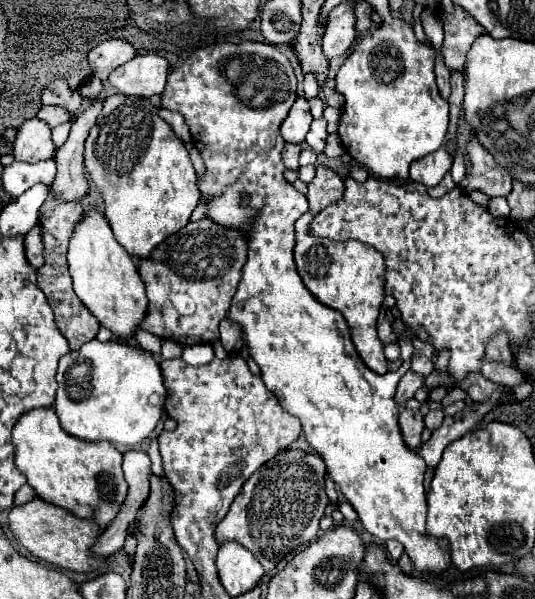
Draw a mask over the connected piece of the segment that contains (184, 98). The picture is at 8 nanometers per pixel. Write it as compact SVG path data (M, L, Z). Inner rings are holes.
M242 41L242 43L214 43L196 49L190 59L172 69L162 95L162 107L178 111L188 121L192 137L198 141L198 151L206 165L206 175L198 181L202 199L208 205L212 221L236 227L248 233L248 261L242 269L242 281L232 299L230 319L242 325L250 357L260 365L262 379L280 401L282 409L300 419L306 441L324 459L328 475L340 487L342 495L358 513L364 529L378 541L396 539L412 559L420 573L442 575L452 565L450 545L444 539L426 535L426 491L424 473L426 463L418 451L412 451L400 433L398 405L394 401L400 377L410 369L410 359L396 373L376 375L358 357L350 341L350 329L340 313L318 303L296 273L294 265L294 223L308 211L308 201L284 179L284 163L280 151L284 139L280 125L288 117L296 101L296 77L290 61L276 45ZM268 83L280 85L282 91L268 89Z

